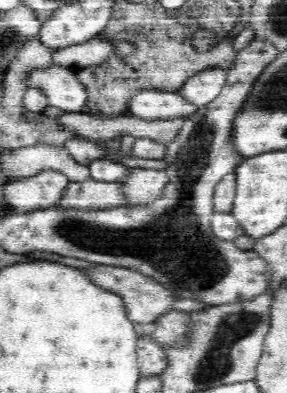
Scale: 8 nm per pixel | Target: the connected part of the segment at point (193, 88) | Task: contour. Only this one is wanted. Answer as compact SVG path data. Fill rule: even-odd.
M211 67L205 71L199 71L197 75L190 77L181 87L175 89L178 95L185 96L194 106L211 103L217 99L220 91L227 83L227 70L222 67Z

